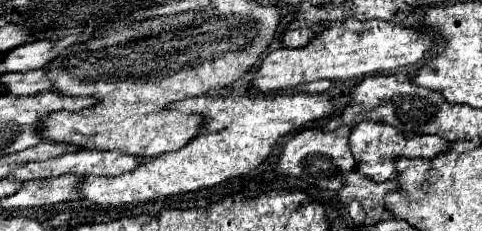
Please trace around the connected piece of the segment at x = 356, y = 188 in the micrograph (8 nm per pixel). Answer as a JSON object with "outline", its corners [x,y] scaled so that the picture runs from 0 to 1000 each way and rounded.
{"outline":[[[724,749],[716,758],[712,810],[699,827],[699,870],[712,896],[724,896],[728,870],[741,870],[761,931],[774,922],[778,896],[795,896],[795,853],[799,835],[815,827],[824,810],[824,784],[795,784],[778,792],[745,749]]]}

